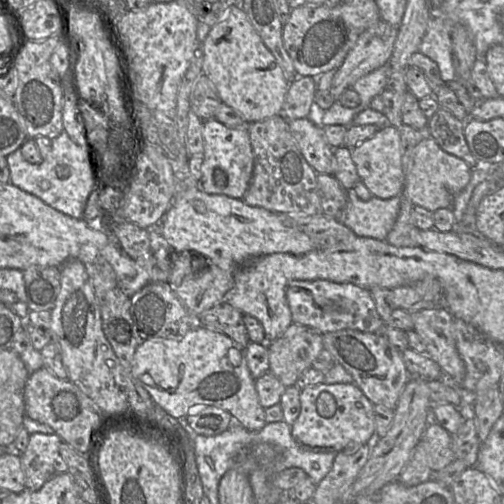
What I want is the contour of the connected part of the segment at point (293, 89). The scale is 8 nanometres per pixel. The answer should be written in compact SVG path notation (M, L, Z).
M303 76L289 83L281 115L288 120L308 118L315 100L316 79Z

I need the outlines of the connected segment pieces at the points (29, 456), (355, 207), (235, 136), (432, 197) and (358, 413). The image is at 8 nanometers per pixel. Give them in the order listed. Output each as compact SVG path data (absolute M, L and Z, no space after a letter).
M34 433L21 454L25 475L25 490L39 490L54 476L68 471L68 465L60 452L61 438L53 434Z
M348 190L346 206L337 220L356 236L385 240L397 219L400 201L401 196L388 199L373 196L363 201Z
M215 118L202 122L204 153L199 188L208 194L242 199L252 178L254 154L247 128L229 128Z
M429 137L409 150L409 163L402 195L413 205L435 212L451 207L455 197L470 181L472 168L462 159L445 152L437 142Z
M321 383L301 389L301 410L291 425L291 433L296 442L311 452L343 452L359 449L371 443L376 437L375 405L353 383Z

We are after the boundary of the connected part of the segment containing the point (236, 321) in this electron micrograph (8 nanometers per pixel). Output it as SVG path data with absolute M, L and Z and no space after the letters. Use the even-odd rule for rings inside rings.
M225 301L199 315L201 326L223 333L245 348L250 340L243 317L244 315L239 310Z

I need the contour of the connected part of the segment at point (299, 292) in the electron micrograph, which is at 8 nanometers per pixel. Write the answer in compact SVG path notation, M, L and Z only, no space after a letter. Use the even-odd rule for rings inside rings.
M294 280L286 289L286 298L292 315L292 323L309 326L321 334L343 329L367 333L382 333L384 322L379 316L369 289L352 283L336 283L329 280Z

